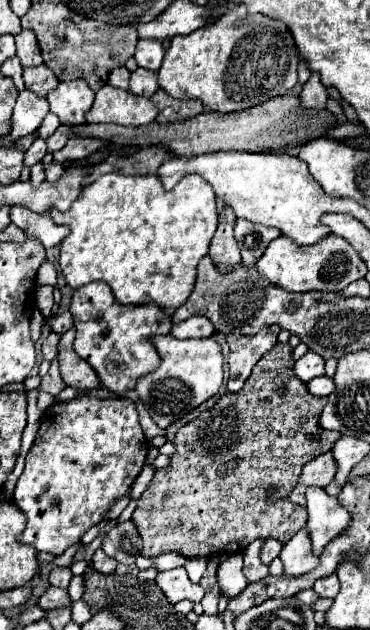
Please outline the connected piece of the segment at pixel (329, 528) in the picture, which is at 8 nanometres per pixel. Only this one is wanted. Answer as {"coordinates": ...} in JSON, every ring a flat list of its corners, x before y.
{"coordinates":[[308,487,306,499,310,539,314,555,320,555,332,539,348,529,350,513,340,505,338,497,330,497,322,487]]}

